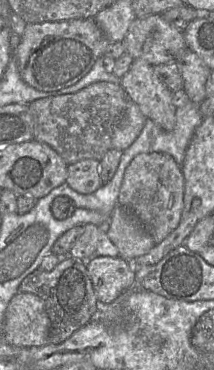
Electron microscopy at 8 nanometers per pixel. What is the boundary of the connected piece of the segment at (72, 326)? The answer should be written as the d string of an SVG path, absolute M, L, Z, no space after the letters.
M72 257L61 260L51 271L38 268L24 278L18 291L35 294L44 301L45 311L49 317L48 344L63 343L93 319L98 309L98 300L87 272L86 261Z

